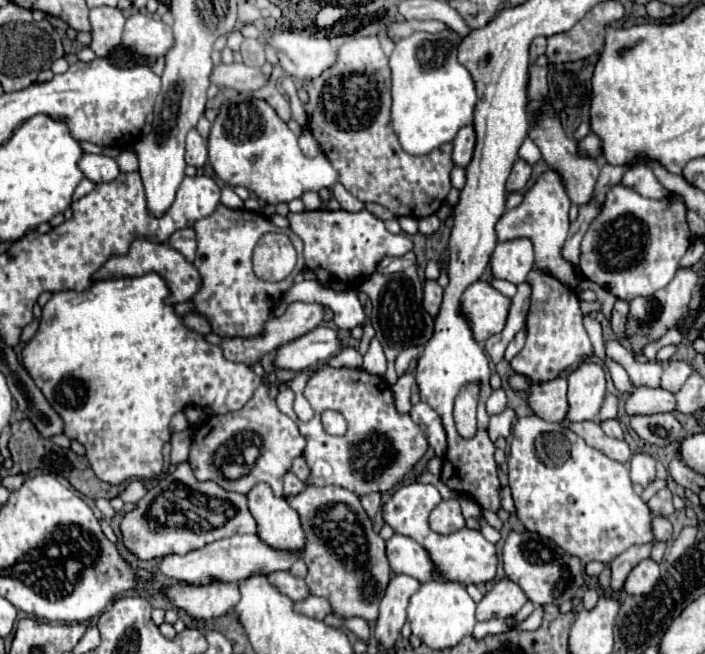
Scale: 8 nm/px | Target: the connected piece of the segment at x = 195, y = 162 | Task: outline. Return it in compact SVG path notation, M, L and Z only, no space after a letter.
M191 129L187 135L187 165L201 169L205 161L207 161L207 141L197 133L197 129Z

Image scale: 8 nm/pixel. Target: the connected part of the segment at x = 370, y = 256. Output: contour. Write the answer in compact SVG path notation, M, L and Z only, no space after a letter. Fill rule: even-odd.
M367 209L357 213L351 211L303 211L289 213L291 231L303 241L303 257L307 269L317 275L317 281L323 287L333 291L351 291L357 289L363 279L371 277L383 257L403 257L413 251L413 241L407 233L393 235L385 229L385 223L371 215Z

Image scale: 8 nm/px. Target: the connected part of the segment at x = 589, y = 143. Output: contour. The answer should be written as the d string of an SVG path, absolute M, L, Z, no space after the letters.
M589 133L583 141L579 141L577 147L579 147L579 153L589 155L589 157L593 157L593 159L597 159L597 157L601 155L601 141L599 141L599 137L593 135L593 133Z

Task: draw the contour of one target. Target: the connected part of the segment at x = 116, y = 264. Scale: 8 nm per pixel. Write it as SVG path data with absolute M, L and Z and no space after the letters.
M135 239L135 243L131 243L131 251L127 251L127 255L115 255L115 259L109 259L103 267L99 267L95 271L93 281L111 279L111 277L139 277L139 275L145 275L151 271L155 271L157 275L161 275L165 279L165 283L171 291L171 295L167 297L167 303L171 303L171 305L189 301L201 285L201 277L199 277L197 269L179 251L167 247L165 243L153 243L147 239Z

